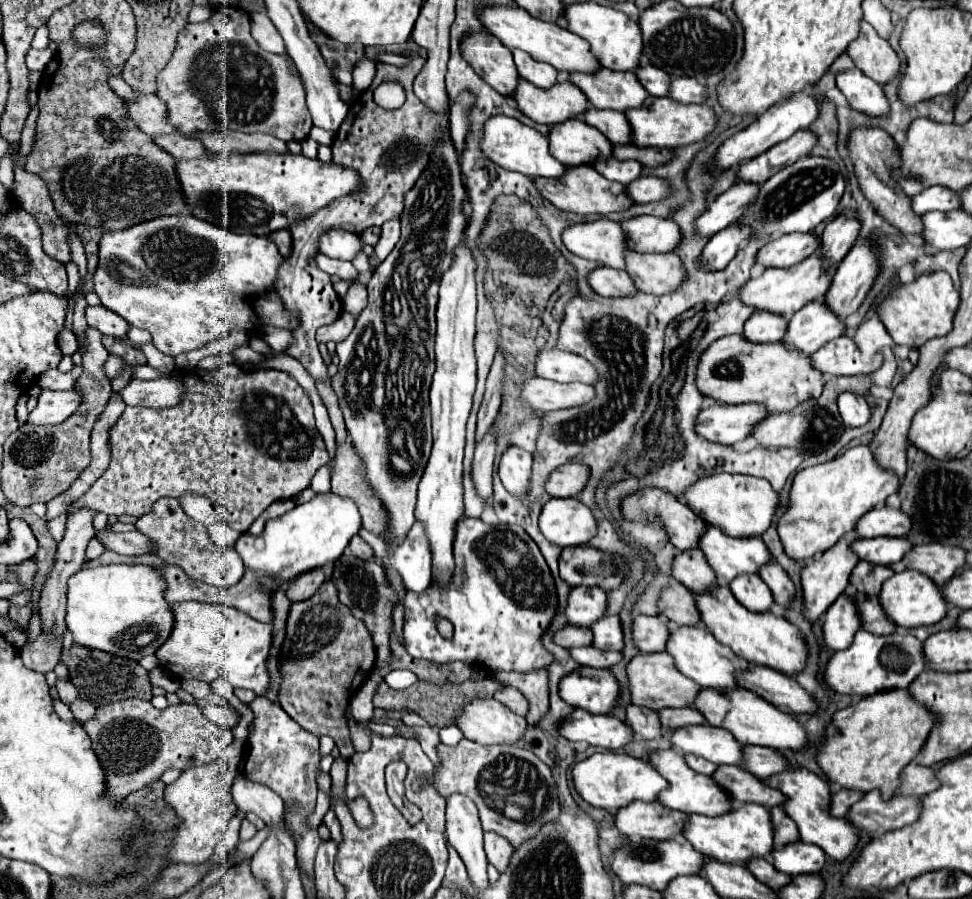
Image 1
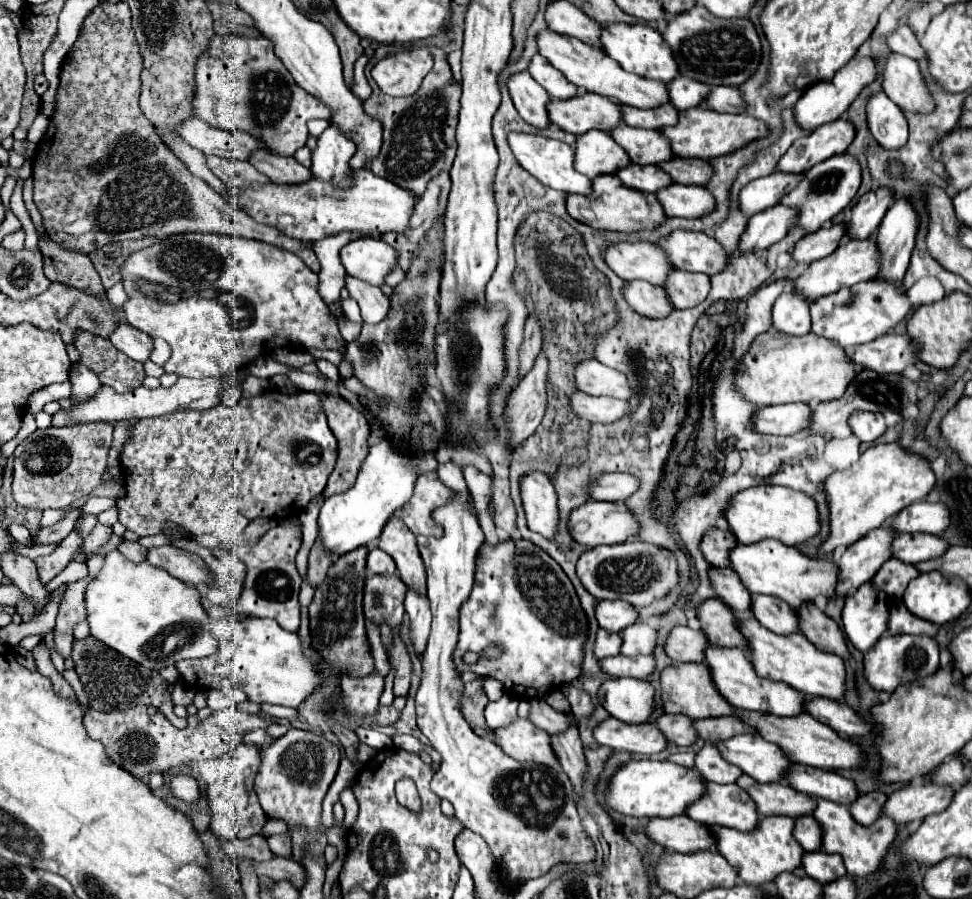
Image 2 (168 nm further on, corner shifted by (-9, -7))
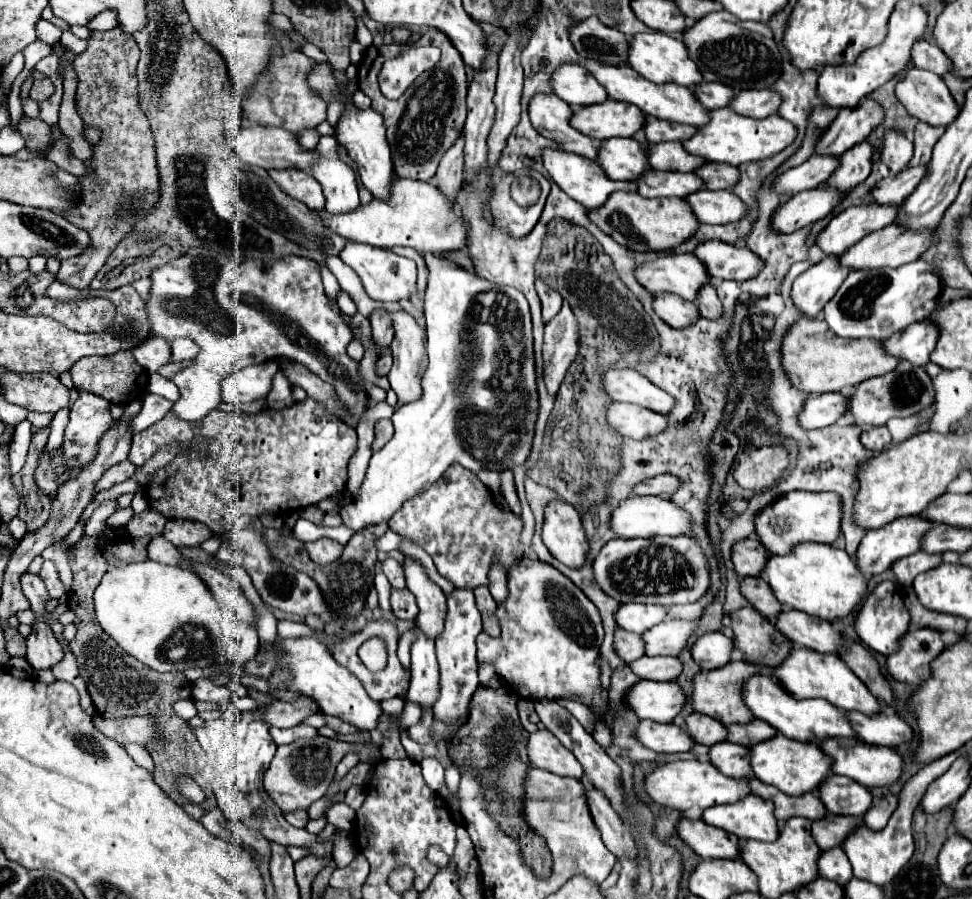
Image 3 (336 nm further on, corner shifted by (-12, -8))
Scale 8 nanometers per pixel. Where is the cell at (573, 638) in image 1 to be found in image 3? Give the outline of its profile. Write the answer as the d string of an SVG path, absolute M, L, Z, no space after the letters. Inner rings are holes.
M621 628L615 630L613 648L617 650L617 656L619 656L623 662L627 662L627 664L643 656L643 640L641 640L641 636L629 634L629 632L621 630Z

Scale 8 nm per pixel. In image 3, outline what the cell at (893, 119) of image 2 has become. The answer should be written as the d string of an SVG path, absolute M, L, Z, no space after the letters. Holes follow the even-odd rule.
M887 130L881 148L881 160L889 166L889 170L903 170L913 156L913 144L899 130Z

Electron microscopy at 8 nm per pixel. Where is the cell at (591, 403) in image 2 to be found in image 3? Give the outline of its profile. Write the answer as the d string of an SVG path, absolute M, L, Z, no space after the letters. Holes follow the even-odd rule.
M611 402L605 414L607 414L609 426L613 426L621 436L631 436L637 440L665 430L665 424L667 424L665 414L657 414L653 410L645 410L633 404Z

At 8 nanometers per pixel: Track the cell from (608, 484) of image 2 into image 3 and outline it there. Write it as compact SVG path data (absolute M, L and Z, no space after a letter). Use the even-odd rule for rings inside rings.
M663 474L663 476L653 476L653 478L647 478L645 482L637 484L633 488L633 494L635 496L647 496L647 494L671 494L673 490L677 490L679 486L679 480L675 476L669 476L669 474Z

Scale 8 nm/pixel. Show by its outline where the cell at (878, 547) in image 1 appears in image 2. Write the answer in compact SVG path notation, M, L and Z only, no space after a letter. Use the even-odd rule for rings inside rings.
M900 533L900 537L896 537L892 543L894 557L906 563L920 563L926 559L936 559L942 553L946 553L948 547L950 545L948 541L944 541L944 537L928 535L928 533L916 533L916 535Z

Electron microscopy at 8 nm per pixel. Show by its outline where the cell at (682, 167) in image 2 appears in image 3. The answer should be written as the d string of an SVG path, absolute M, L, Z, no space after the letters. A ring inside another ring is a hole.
M707 162L695 170L695 174L703 180L703 188L707 190L729 190L735 186L739 178L739 168L729 164Z

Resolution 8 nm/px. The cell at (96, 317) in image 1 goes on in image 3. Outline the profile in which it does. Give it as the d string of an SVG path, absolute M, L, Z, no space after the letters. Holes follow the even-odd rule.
M153 334L145 342L141 342L141 346L135 346L131 352L147 372L157 372L163 364L169 362L169 356L171 356L169 342Z

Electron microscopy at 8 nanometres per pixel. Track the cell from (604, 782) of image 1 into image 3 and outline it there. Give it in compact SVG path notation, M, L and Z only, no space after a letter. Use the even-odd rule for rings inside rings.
M677 760L669 764L659 764L653 768L651 774L645 776L645 794L651 798L651 802L673 808L677 812L685 812L693 806L705 810L717 804L731 804L741 800L743 796L749 794L747 778L745 780L733 780L717 772L711 762L699 762L699 760Z

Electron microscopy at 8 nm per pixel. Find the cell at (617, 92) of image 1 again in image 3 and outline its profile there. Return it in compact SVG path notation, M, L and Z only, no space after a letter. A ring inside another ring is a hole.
M645 118L643 132L645 132L645 138L649 142L667 142L667 140L687 140L697 132L697 128L693 128L689 124L677 124L677 122L657 120L657 118Z

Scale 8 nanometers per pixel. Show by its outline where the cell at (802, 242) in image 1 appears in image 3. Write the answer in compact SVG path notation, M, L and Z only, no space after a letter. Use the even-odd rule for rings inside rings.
M853 206L837 214L819 234L817 246L825 256L839 256L865 234L893 224L897 206Z

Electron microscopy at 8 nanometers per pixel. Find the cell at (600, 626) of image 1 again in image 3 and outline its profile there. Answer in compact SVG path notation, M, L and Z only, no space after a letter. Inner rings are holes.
M665 620L641 636L645 642L647 656L677 656L687 644L691 632L697 628L695 622L687 620Z

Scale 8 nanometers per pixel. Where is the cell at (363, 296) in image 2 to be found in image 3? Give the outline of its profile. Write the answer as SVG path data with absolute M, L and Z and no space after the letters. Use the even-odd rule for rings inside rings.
M403 310L389 312L389 318L395 328L395 338L391 342L393 368L387 378L399 398L397 406L403 406L419 400L423 394L419 368L425 358L425 330L417 326L413 316Z

